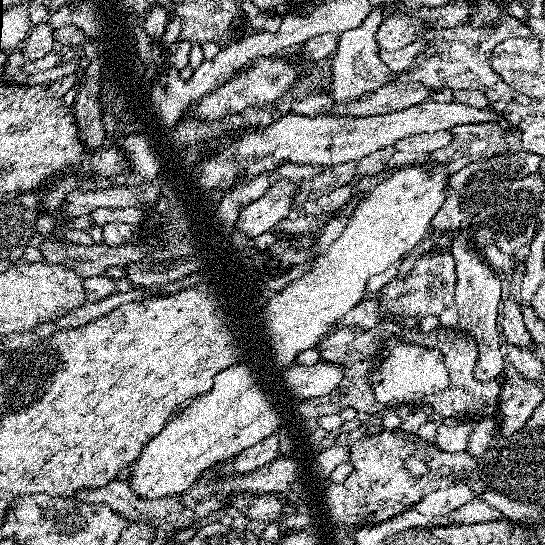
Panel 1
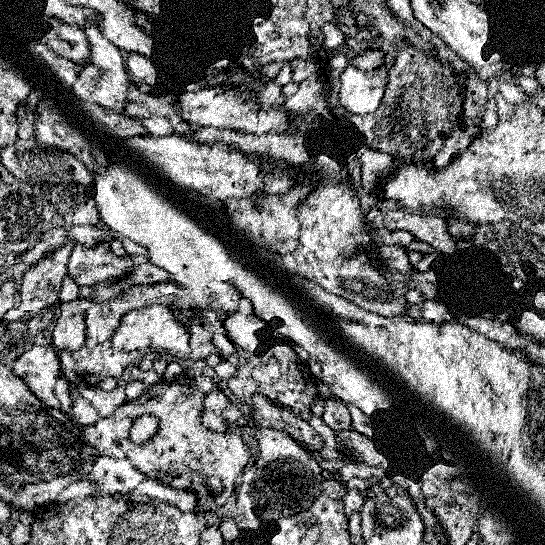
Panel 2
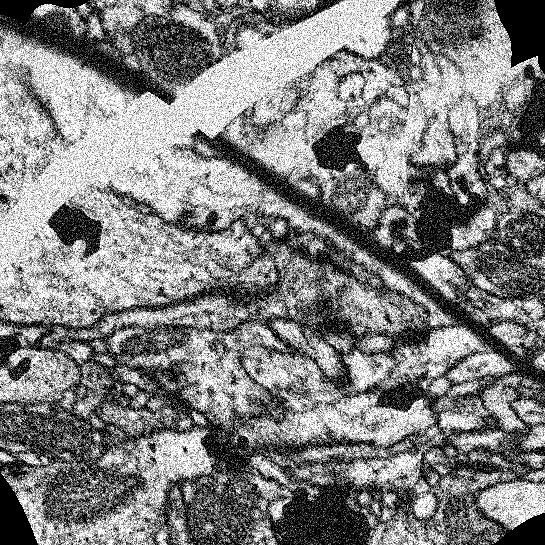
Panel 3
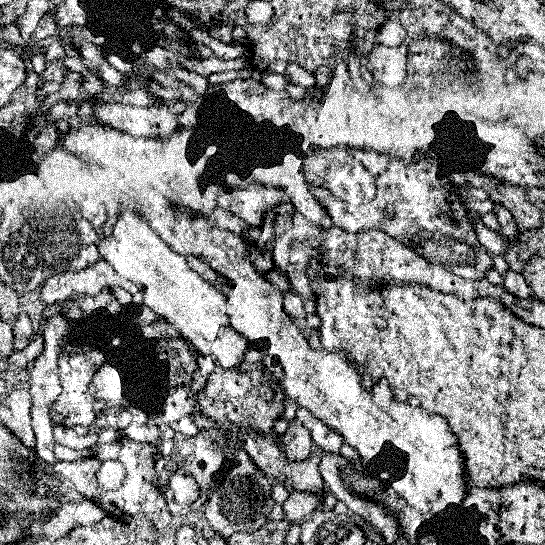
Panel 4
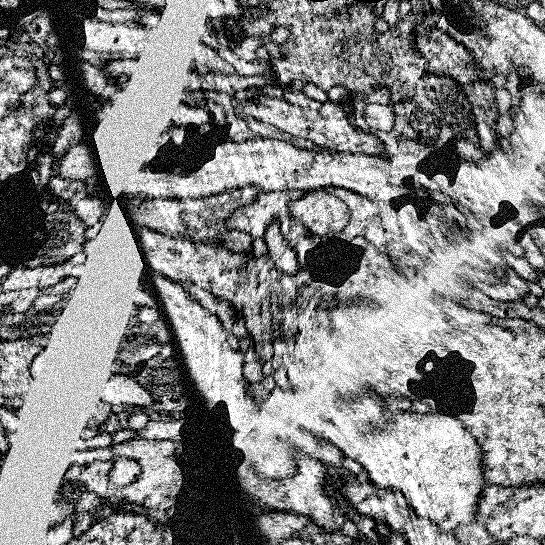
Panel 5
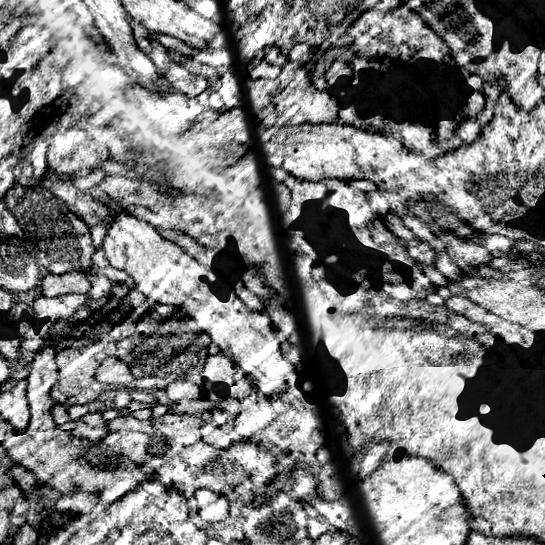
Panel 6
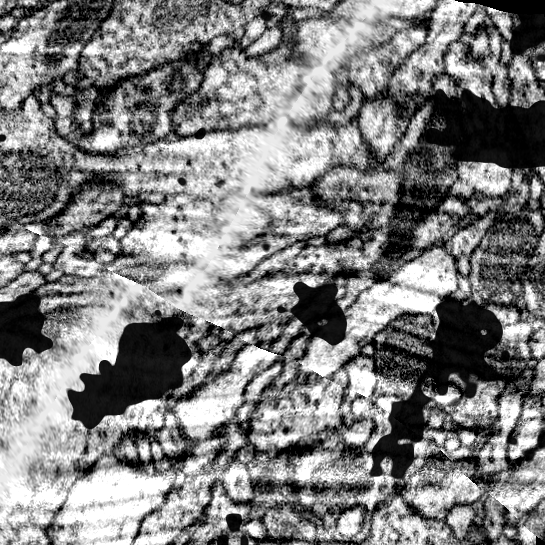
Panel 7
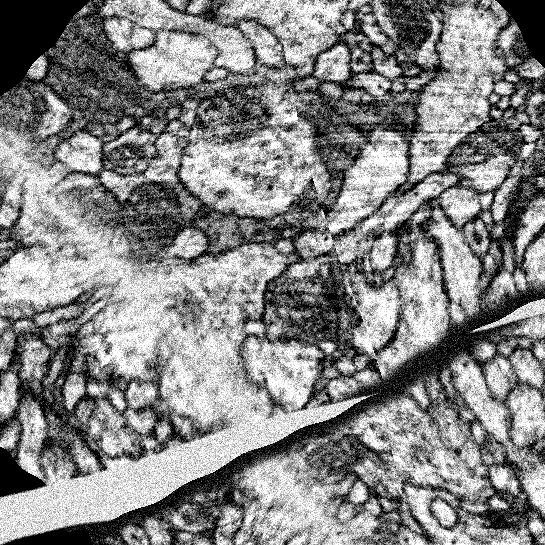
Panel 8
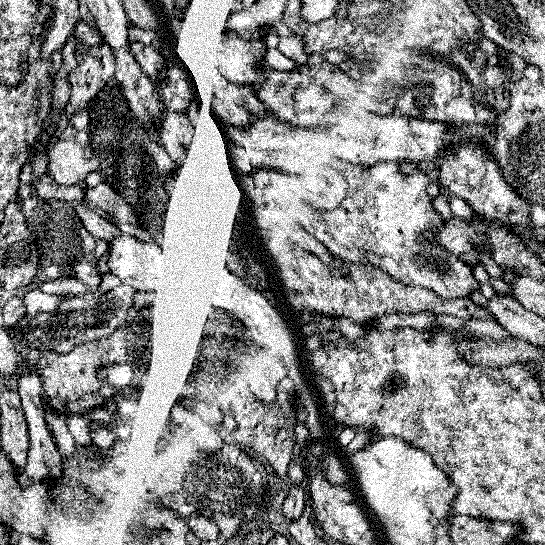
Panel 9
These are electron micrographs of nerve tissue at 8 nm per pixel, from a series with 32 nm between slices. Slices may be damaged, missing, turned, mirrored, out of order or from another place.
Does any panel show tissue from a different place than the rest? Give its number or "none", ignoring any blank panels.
8

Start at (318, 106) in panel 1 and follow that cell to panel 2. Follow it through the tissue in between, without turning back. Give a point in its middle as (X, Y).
(157, 127)

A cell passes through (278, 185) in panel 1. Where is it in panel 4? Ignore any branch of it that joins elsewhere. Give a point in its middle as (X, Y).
(249, 205)

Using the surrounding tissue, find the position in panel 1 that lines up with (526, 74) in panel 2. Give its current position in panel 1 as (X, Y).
(61, 48)

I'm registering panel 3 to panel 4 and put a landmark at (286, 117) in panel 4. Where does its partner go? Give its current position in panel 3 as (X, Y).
(364, 476)

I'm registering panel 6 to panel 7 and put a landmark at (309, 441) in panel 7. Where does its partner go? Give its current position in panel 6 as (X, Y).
(265, 445)

